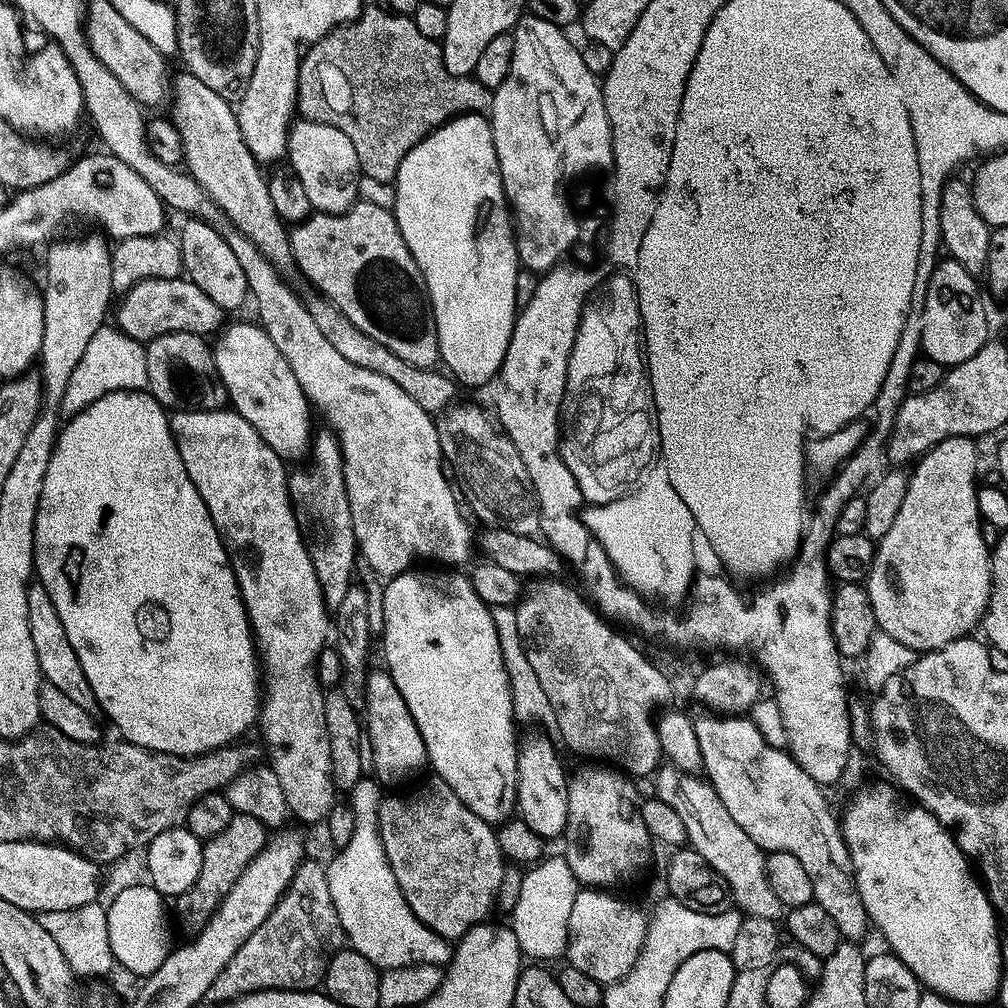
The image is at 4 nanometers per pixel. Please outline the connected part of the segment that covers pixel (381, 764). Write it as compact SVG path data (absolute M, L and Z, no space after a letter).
M373 671L367 682L366 736L370 750L370 760L374 762L375 777L386 788L400 784L416 775L428 763L425 739L410 714L402 692L394 684L387 671Z

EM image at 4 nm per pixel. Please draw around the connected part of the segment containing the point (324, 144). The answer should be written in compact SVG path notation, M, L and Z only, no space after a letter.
M301 119L293 123L288 134L287 163L292 163L291 171L302 182L310 198L313 209L325 216L340 216L355 205L360 196L362 173L358 162L358 152L354 142L340 128L320 124L316 120Z

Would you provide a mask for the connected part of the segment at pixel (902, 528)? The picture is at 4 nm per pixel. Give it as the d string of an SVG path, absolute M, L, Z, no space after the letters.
M958 436L954 440L943 440L940 445L932 449L915 465L916 473L911 473L906 498L902 502L902 510L898 510L898 518L894 518L894 526L890 526L890 534L886 534L884 540L879 541L876 549L876 557L872 563L872 572L868 575L866 589L869 600L876 615L876 627L881 633L897 639L903 646L910 647L916 654L936 652L940 648L950 646L955 640L962 640L973 635L972 632L981 627L984 615L988 613L988 603L992 597L992 553L990 544L984 541L985 525L980 518L978 510L978 483L976 484L976 444L975 439Z

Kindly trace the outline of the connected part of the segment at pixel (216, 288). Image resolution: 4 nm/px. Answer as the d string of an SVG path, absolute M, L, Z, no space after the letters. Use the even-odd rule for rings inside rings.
M199 218L187 219L181 232L178 235L178 243L183 254L185 275L196 284L203 293L212 298L214 302L225 312L240 309L245 302L248 302L250 293L246 274L239 265L234 250L230 244L222 238L215 227Z

